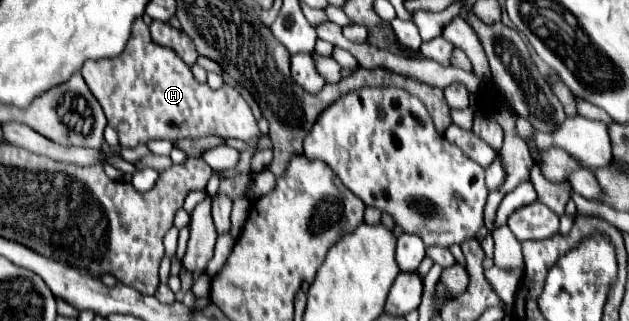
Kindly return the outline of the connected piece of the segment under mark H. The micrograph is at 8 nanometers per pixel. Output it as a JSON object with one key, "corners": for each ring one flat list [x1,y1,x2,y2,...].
{"corners":[[138,17,132,23,132,35,128,39,126,49,118,57,112,57,112,59,86,61,82,65,82,77,86,85,90,87,90,91,94,93,94,97,98,99,98,103,102,105,108,125,118,133,122,147,132,149,136,145,142,145,154,139,166,139,166,141,176,143,186,137,198,139,198,137,208,137,208,135,216,135,222,139,236,137,242,141,254,141,262,137,258,123,252,115,252,109,242,99,242,95,228,83,224,83,220,89,210,89,206,83,198,83,190,67,180,59,180,55,174,49,162,47,152,41,150,29,142,21,142,17]]}

